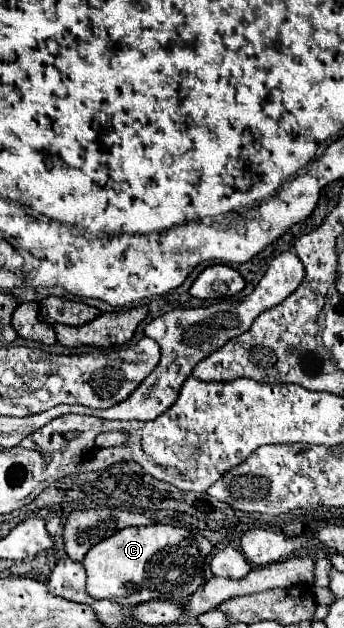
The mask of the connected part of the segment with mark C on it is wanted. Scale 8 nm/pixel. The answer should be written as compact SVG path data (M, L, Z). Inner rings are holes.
M148 525L148 527L126 527L106 541L100 541L86 553L82 565L88 573L86 579L86 593L94 599L110 599L116 601L128 609L134 605L152 601L152 599L168 599L178 601L186 595L192 595L202 585L202 569L204 559L212 551L212 545L198 533L192 533L188 529L172 527L172 525Z

